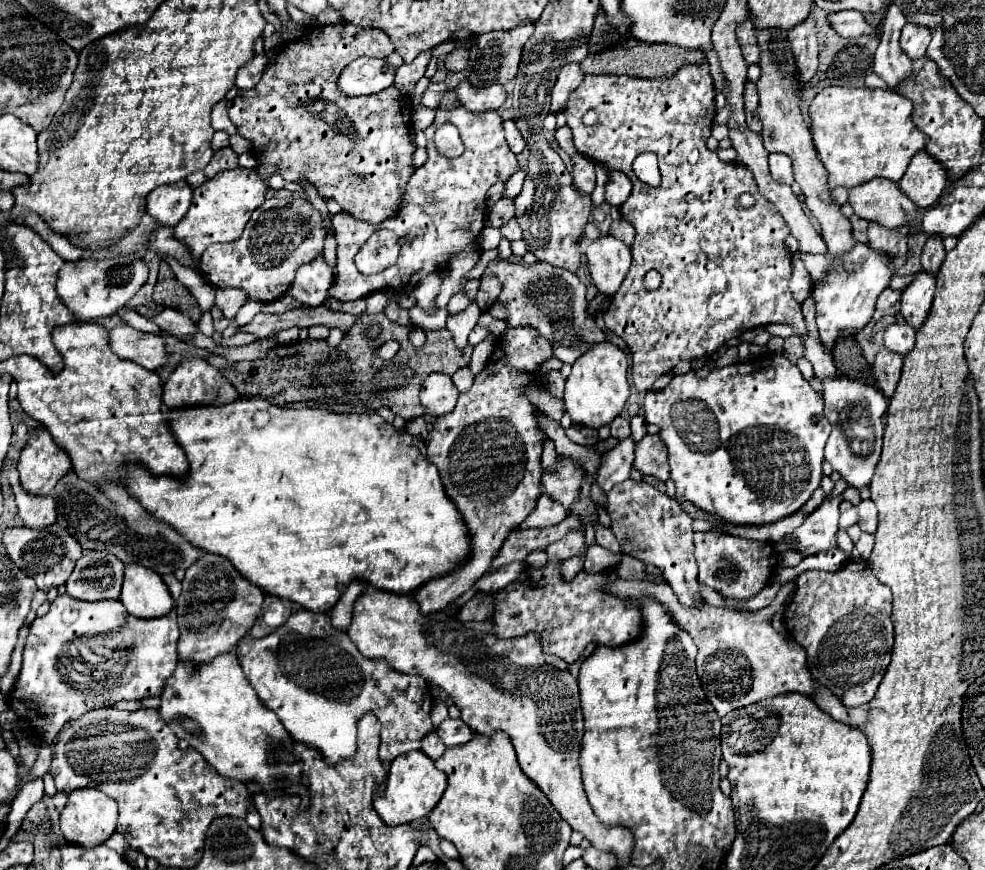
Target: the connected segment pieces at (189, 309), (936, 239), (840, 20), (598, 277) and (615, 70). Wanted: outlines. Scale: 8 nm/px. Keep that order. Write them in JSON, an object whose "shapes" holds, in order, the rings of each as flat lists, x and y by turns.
{"shapes":[[[161,262,159,268,159,282,155,284,155,292,153,292,153,302,163,306,163,308,173,308,179,310,181,314,185,314,187,318,191,318,191,322,199,322,201,320,201,308,197,304,197,300,189,294,189,290,175,278,173,270,169,268,167,262]],[[931,236,925,246,923,246,923,254,921,254,921,264,923,270,929,272,931,276,937,276,937,270,941,268,941,262,945,260,945,248,941,242,941,236]],[[843,10,843,12,829,14,827,20,829,20,829,26,843,38,861,36,861,34,875,34,875,30,877,30,871,24,867,24,863,14,857,10]],[[605,236,595,240,587,252,587,266,593,278,593,284,603,294,615,294,629,272,631,250,617,238]],[[629,38,629,42,619,44,611,50,605,50,601,54,589,54,581,66,585,74,627,74,627,76,635,76,635,78,649,78,649,80,657,80,657,78,667,78,671,74,675,74,681,66,685,64,701,64,705,62,705,52,703,50,689,50,689,48,681,48,681,46,673,46,673,44,647,44,635,38]]]}

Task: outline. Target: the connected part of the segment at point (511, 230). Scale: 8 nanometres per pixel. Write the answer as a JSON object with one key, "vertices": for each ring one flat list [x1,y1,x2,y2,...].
{"vertices":[[511,218,511,220,501,228,501,236,507,238,509,242,513,242,513,240,521,240,521,238,523,238,521,228,519,228,519,224,517,224,515,218]]}

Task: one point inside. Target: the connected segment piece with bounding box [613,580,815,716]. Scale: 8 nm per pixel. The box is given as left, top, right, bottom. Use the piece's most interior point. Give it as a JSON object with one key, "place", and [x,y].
{"place":[742,659]}

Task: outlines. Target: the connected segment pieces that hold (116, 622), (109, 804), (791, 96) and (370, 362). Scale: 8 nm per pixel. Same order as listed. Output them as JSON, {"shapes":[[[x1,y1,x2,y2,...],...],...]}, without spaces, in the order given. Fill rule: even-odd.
{"shapes":[[[59,594,51,602,49,612,41,618,35,618,35,622,29,628,29,636,25,640,25,650,23,650,21,674,13,686,13,692,9,694,11,708,21,720,25,720,25,710,29,710,33,714,33,720,27,720,31,732,39,736,45,744,53,744,65,722,77,720,89,710,113,706,115,702,121,700,143,700,149,696,159,696,161,690,165,688,167,678,173,674,177,666,177,640,179,640,179,626,173,610,161,618,141,620,129,616,123,610,121,602,111,602,111,600,81,602,69,594],[69,644,99,644,99,654,81,650,81,658,75,660,69,654]],[[75,790,69,794,69,802,61,812,59,824,67,842,77,842,79,846,103,844,111,834,117,832,117,802,107,798,101,790]],[[757,30,757,40,761,48,761,78,757,82,759,90,759,118,763,122,763,144,767,152,783,152,793,160,793,172,795,182,801,186,805,194,805,204,813,212,813,216,821,224,823,240,827,242,829,254,835,258,841,258,845,252,849,252,855,246,853,228,847,216,841,214,841,206,833,202,831,188,827,180,827,170,823,162,817,158,817,150,813,150,813,138,809,134,809,126,803,120,799,112,799,100,801,92,797,94,795,88,795,62,791,54,791,46,787,40,785,30]],[[363,314,361,322,355,324,345,336,343,342,337,346,337,350,329,348,325,340,313,340,307,338,305,342,287,344,281,348,273,348,271,354,265,360,255,362,237,362,235,370,225,370,223,374,233,382,237,392,241,396,261,396,267,400,273,400,277,406,297,408,303,406,303,398,309,398,309,390,313,386,341,386,341,382,353,382,353,386,377,386,381,390,381,398,393,406,393,412,397,416,403,416,407,420,423,416,423,406,419,402,419,390,425,378,433,372,443,372,453,376,459,368,465,368,469,364,473,346,467,344,465,348,457,348,453,342,453,336,447,328,443,330,429,330,425,332,425,344,421,348,411,346,409,332,411,328,401,328,397,324,391,324,385,316,369,316],[379,320,383,328,383,340,367,340,363,336,363,324],[385,340,399,340,401,350,395,358,383,360,377,356,375,348,381,346],[305,388,305,390,303,390],[309,388,309,390,307,390]]]}

